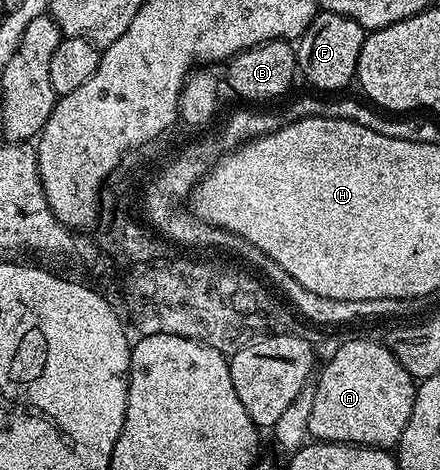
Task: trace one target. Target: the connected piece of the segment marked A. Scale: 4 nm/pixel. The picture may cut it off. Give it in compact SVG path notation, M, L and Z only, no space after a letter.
M347 339L321 371L322 367L313 383L316 392L309 416L310 438L320 443L398 448L401 433L409 425L409 413L413 413L417 380L397 361L390 346L375 339Z

